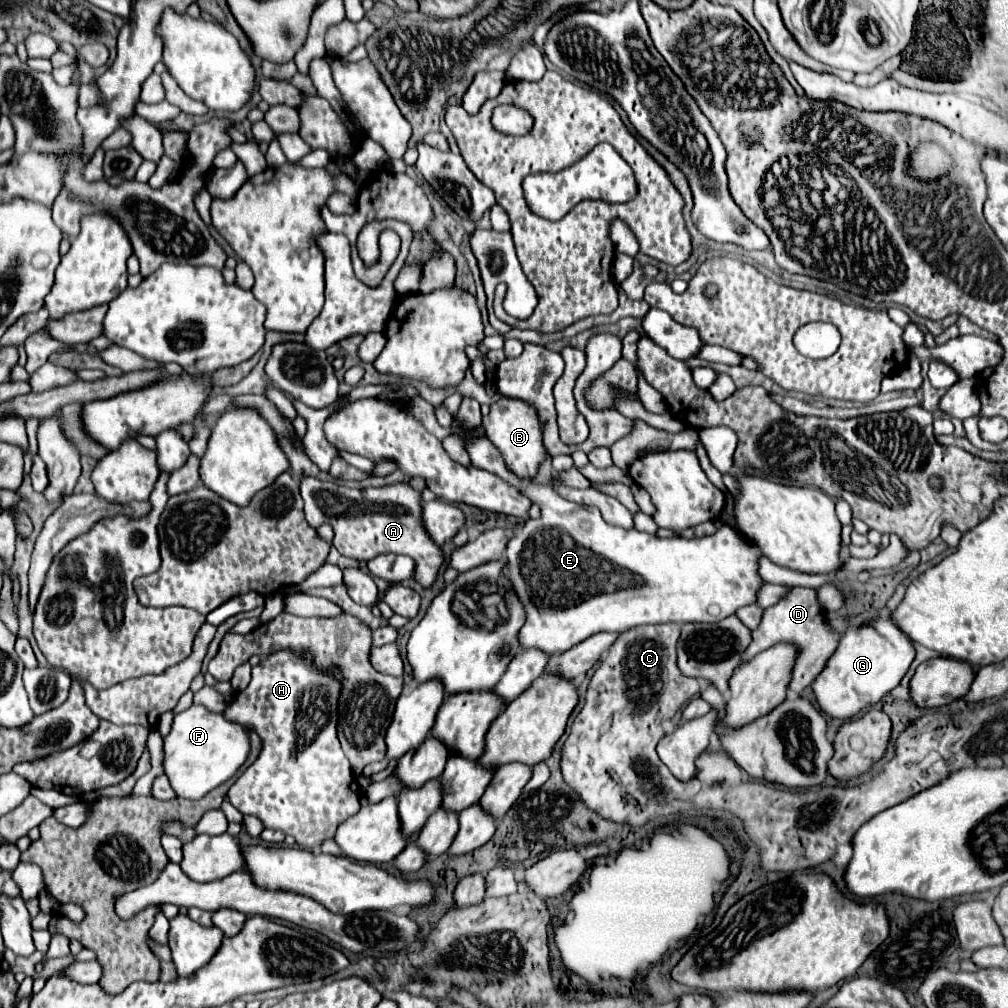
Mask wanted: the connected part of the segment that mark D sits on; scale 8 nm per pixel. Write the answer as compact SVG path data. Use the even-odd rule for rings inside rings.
M792 588L786 592L786 596L782 596L782 600L778 600L778 604L766 608L762 622L758 624L756 630L752 630L752 642L750 648L746 648L746 652L742 654L742 662L752 660L758 652L764 652L766 648L772 648L774 644L780 642L798 646L798 656L792 668L792 680L788 684L788 690L802 694L802 690L810 686L812 680L818 676L818 672L824 668L826 660L830 658L830 652L834 652L838 646L838 634L826 628L826 618L816 600L816 590Z

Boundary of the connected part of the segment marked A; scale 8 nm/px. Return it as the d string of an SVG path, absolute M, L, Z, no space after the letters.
M302 478L300 482L300 492L304 498L304 514L306 520L316 528L320 524L330 524L334 528L334 546L342 556L354 558L354 560L370 560L376 554L406 554L414 560L414 580L422 588L430 588L440 572L440 566L444 564L444 552L434 540L430 540L424 524L422 524L422 492L414 490L408 482L398 482L382 488L366 488L366 490L356 490L356 488L346 488L338 486L332 482L322 482L316 478Z

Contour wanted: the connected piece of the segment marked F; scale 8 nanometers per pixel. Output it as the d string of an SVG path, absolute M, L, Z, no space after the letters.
M190 706L176 714L170 734L164 736L162 766L176 796L198 800L234 776L244 764L248 752L250 742L244 726L226 720L222 714L214 714L204 706Z

